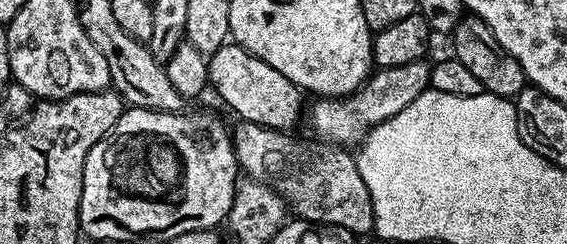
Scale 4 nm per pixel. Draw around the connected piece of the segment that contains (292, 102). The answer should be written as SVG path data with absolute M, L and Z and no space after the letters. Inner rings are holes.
M234 41L226 42L223 47L209 56L207 78L213 91L215 87L216 93L239 114L238 118L242 122L271 127L274 131L287 131L298 121L299 114L302 111L304 114L305 103L303 107L303 98L305 98L305 95L299 86L293 81L289 81L289 77L284 77L282 73L277 73L277 69L273 69L273 65L265 65L265 61L253 57L244 47L240 47Z

